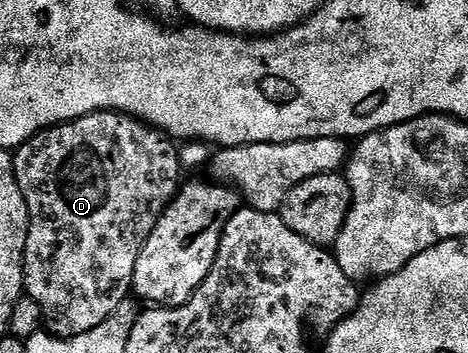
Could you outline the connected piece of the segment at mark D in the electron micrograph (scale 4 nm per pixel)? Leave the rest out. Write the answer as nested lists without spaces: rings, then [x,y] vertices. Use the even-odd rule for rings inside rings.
[[[104,110],[78,118],[75,122],[64,122],[60,126],[51,126],[50,129],[43,130],[17,151],[16,162],[20,167],[18,180],[22,184],[22,191],[26,194],[26,202],[30,205],[30,232],[26,245],[25,293],[40,304],[44,311],[45,321],[49,325],[51,322],[55,326],[53,329],[59,335],[73,336],[92,332],[92,328],[104,324],[104,320],[113,316],[120,308],[120,304],[131,297],[136,262],[140,260],[144,244],[148,240],[148,236],[152,236],[152,228],[156,228],[160,216],[170,206],[170,202],[178,193],[180,183],[183,181],[184,167],[179,147],[176,145],[175,139],[168,134],[163,134],[158,127],[150,125],[149,122],[141,122],[139,118],[134,118],[131,114],[119,114],[112,110]]]

